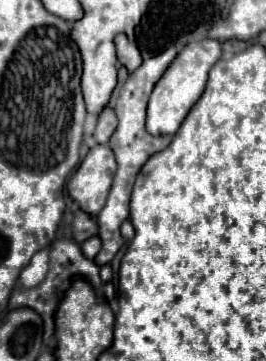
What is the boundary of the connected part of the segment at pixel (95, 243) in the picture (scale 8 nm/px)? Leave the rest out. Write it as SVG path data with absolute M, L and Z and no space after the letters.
M91 237L91 239L87 239L87 241L81 245L81 249L83 249L85 257L93 259L93 257L99 253L99 249L101 249L101 239L99 239L99 237Z

